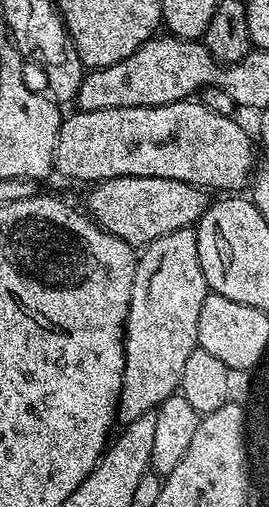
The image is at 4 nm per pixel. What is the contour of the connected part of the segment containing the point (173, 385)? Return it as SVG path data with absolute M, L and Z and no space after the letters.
M195 229L170 232L143 247L134 272L128 322L124 326L124 375L119 417L125 423L150 414L177 393L190 352L198 349L198 312L209 293L198 260Z

